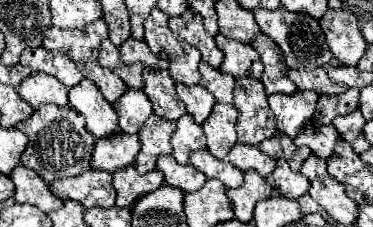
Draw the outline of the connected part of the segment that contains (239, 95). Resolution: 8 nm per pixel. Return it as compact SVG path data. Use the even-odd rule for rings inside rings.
M238 78L234 88L234 106L240 112L236 122L238 144L258 146L278 132L274 114L266 104L266 92L256 78Z

